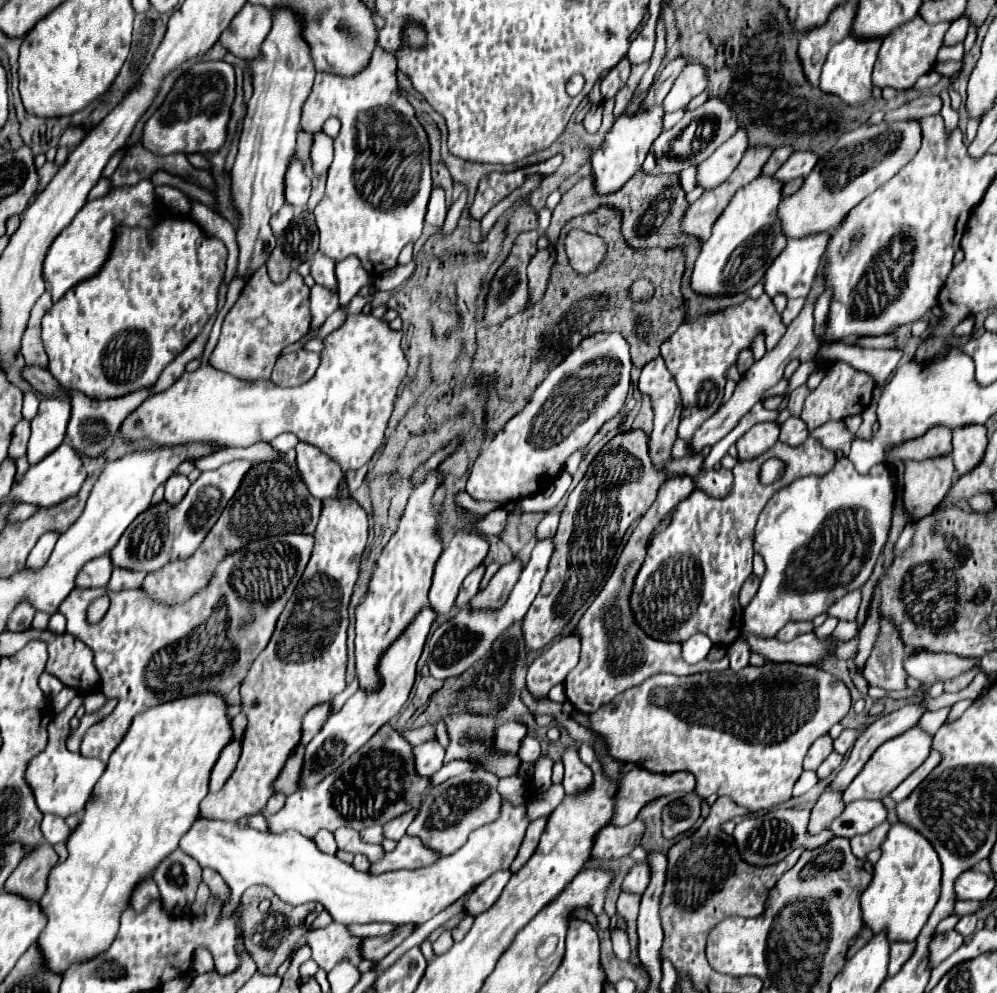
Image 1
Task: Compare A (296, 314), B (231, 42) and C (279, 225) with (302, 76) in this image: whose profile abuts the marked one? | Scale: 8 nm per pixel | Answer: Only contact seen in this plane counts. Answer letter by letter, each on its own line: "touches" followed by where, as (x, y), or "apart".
A: touches (256, 274)
B: touches (264, 38)
C: touches (270, 225)

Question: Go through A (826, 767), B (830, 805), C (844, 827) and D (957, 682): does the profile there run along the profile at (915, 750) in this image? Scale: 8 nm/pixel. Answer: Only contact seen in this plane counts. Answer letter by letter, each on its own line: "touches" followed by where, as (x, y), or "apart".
A: apart
B: touches (842, 798)
C: touches (865, 799)
D: apart

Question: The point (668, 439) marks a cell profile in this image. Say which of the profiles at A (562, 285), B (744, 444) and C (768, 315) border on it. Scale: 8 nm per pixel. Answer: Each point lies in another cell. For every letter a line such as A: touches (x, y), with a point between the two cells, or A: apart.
A: touches (651, 360)
B: apart
C: touches (679, 393)

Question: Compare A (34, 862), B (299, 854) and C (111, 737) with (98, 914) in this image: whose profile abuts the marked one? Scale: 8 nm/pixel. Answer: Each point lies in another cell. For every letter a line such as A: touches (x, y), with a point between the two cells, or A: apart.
A: touches (46, 881)
B: touches (187, 831)
C: touches (156, 705)

